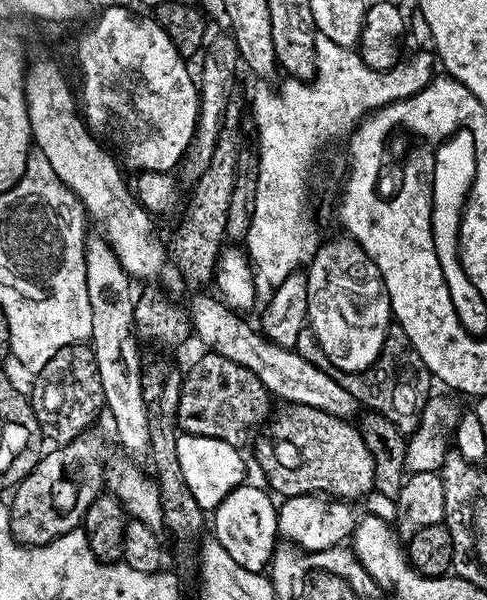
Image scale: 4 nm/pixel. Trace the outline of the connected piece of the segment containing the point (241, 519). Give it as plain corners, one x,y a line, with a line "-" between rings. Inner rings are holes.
251,483
239,485
237,489
230,491
230,495
226,495
226,499
222,499
222,503
214,511
214,539
222,543
222,547
226,547
234,563
255,573
269,568
273,552
278,545
278,505
277,502
271,501
273,498
263,488
261,489
255,489

